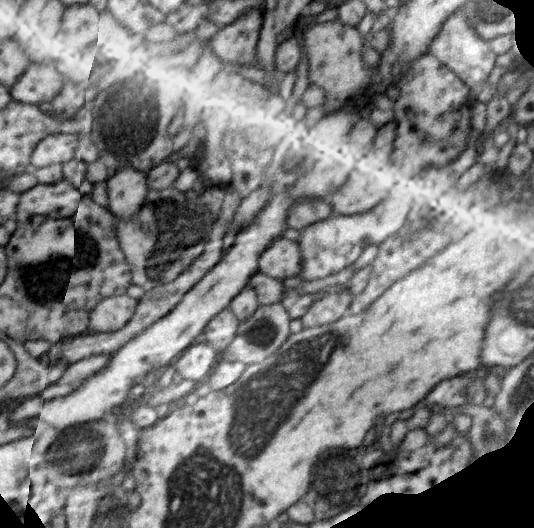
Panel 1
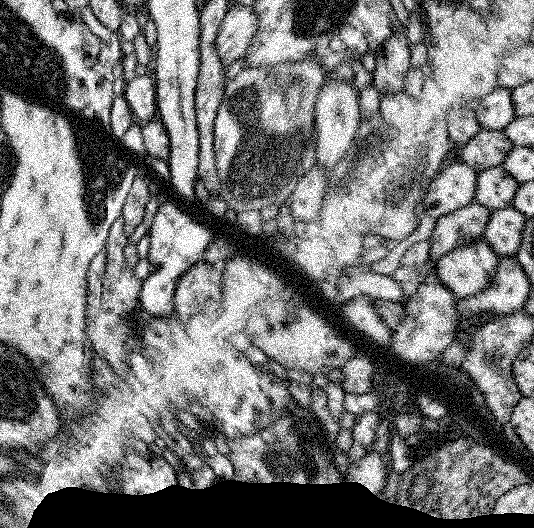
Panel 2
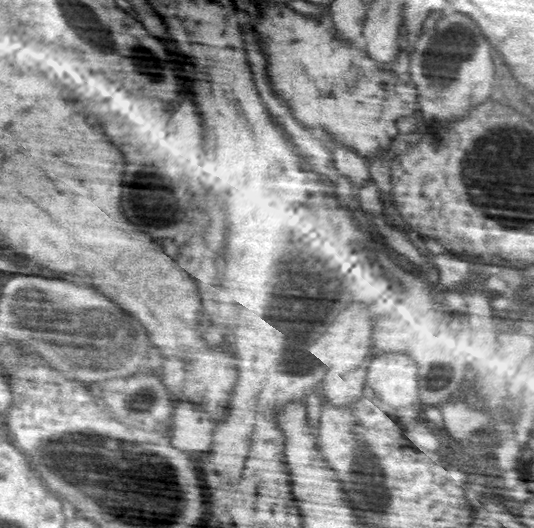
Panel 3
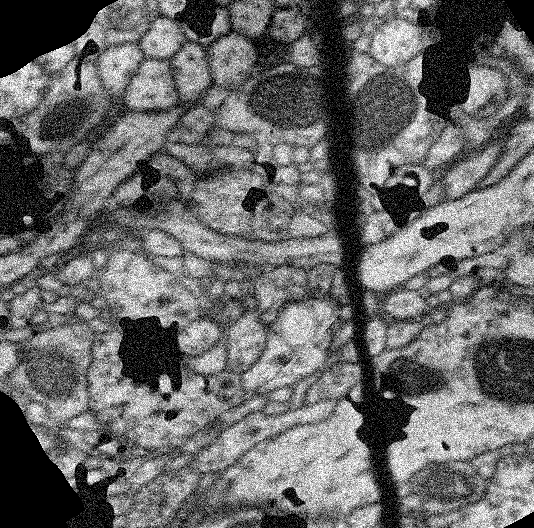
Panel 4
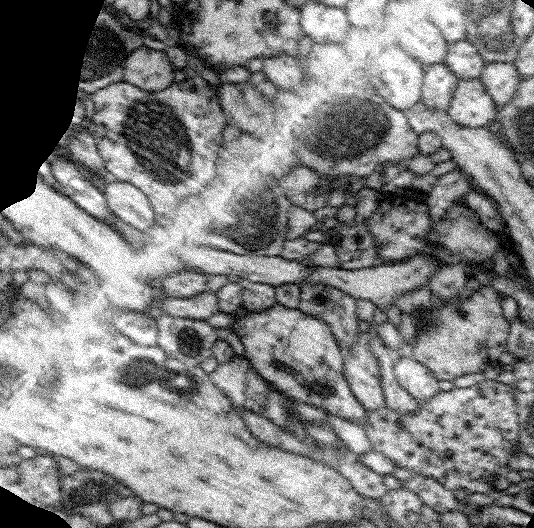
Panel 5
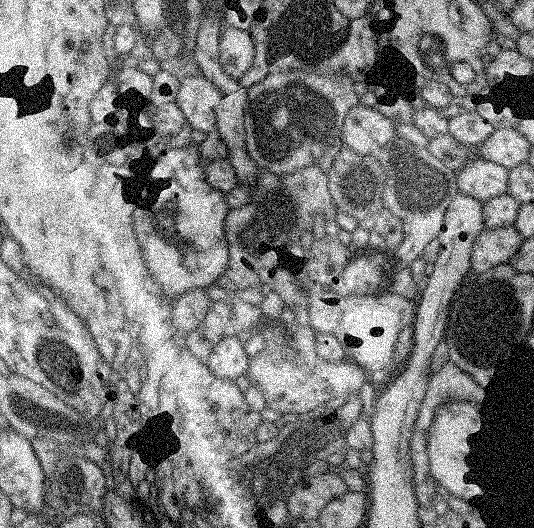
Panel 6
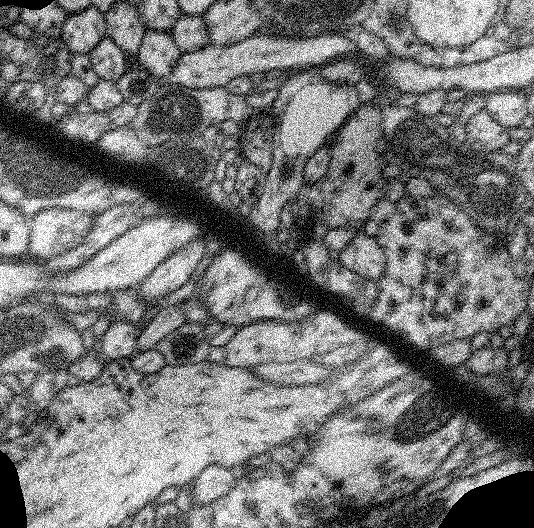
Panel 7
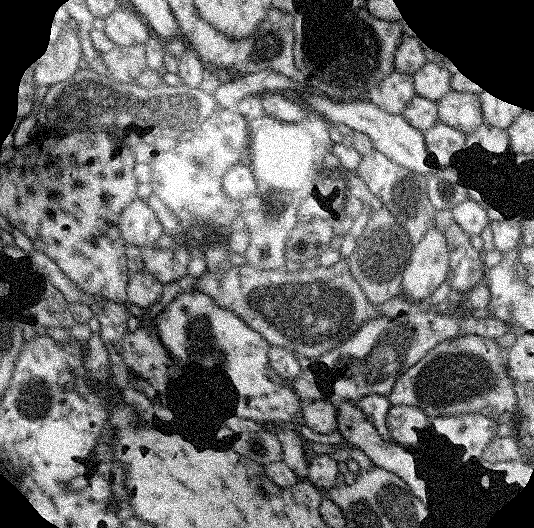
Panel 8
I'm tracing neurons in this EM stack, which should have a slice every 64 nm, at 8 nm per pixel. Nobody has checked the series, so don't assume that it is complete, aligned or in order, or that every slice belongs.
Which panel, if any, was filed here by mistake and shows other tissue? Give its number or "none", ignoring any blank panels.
3

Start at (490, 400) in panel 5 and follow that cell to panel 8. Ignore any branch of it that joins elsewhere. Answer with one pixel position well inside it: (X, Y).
(62, 193)

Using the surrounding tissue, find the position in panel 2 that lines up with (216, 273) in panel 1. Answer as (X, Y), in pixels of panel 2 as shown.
(197, 173)

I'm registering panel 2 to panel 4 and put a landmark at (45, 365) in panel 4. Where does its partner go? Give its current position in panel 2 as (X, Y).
(296, 463)

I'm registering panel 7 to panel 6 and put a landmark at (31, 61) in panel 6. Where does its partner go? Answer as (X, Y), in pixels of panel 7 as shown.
(125, 438)

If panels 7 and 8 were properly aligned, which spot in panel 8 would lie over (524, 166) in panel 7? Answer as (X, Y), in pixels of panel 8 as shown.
(71, 61)

